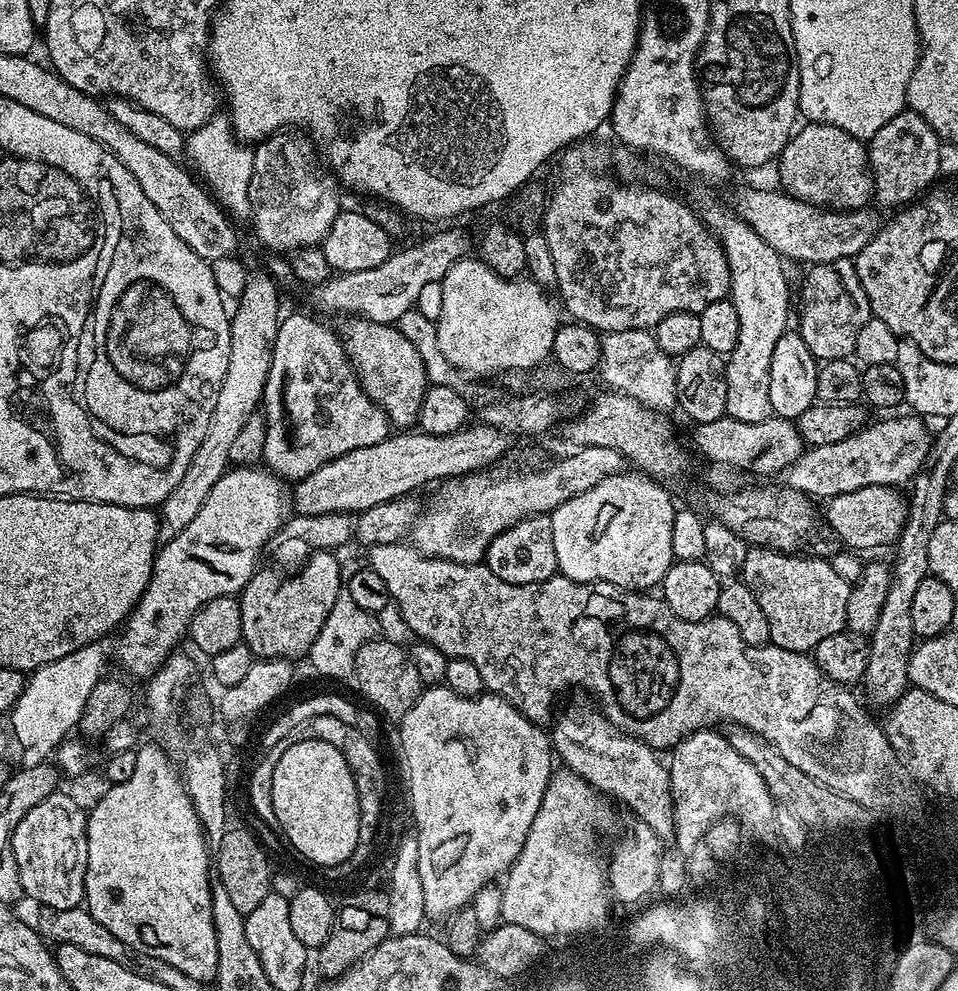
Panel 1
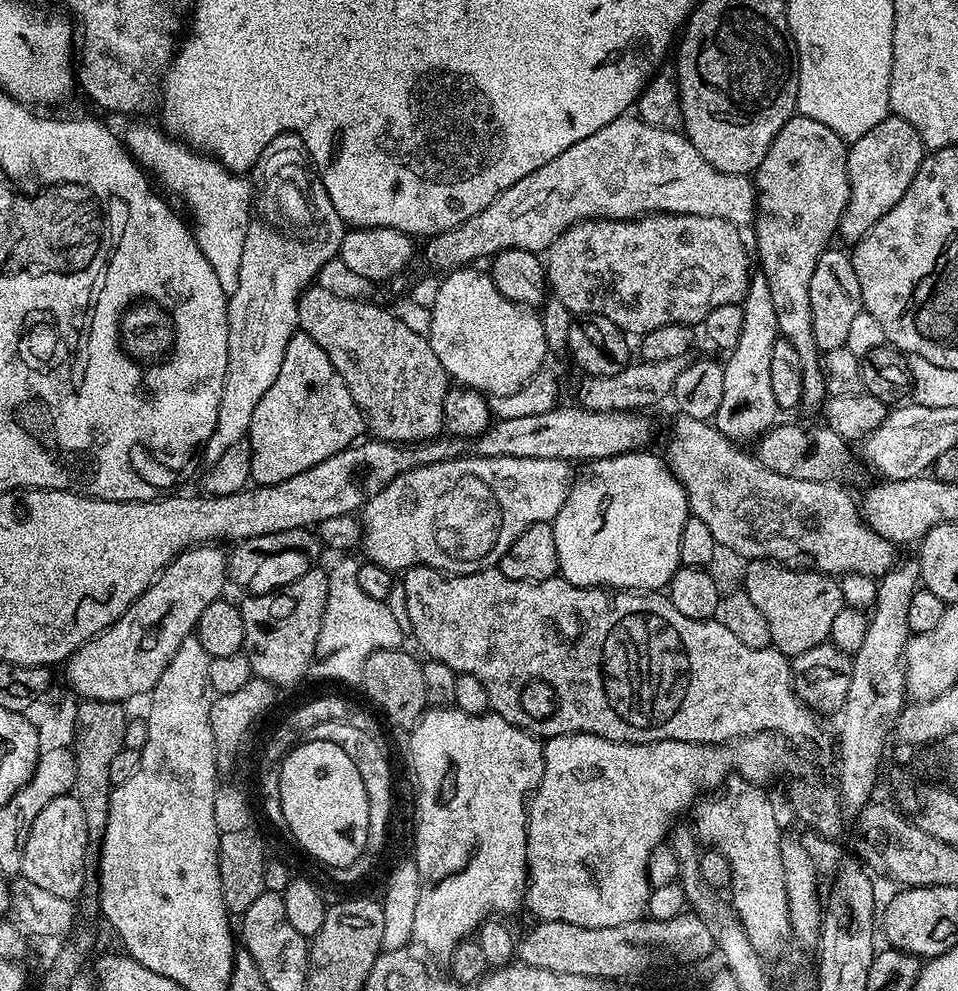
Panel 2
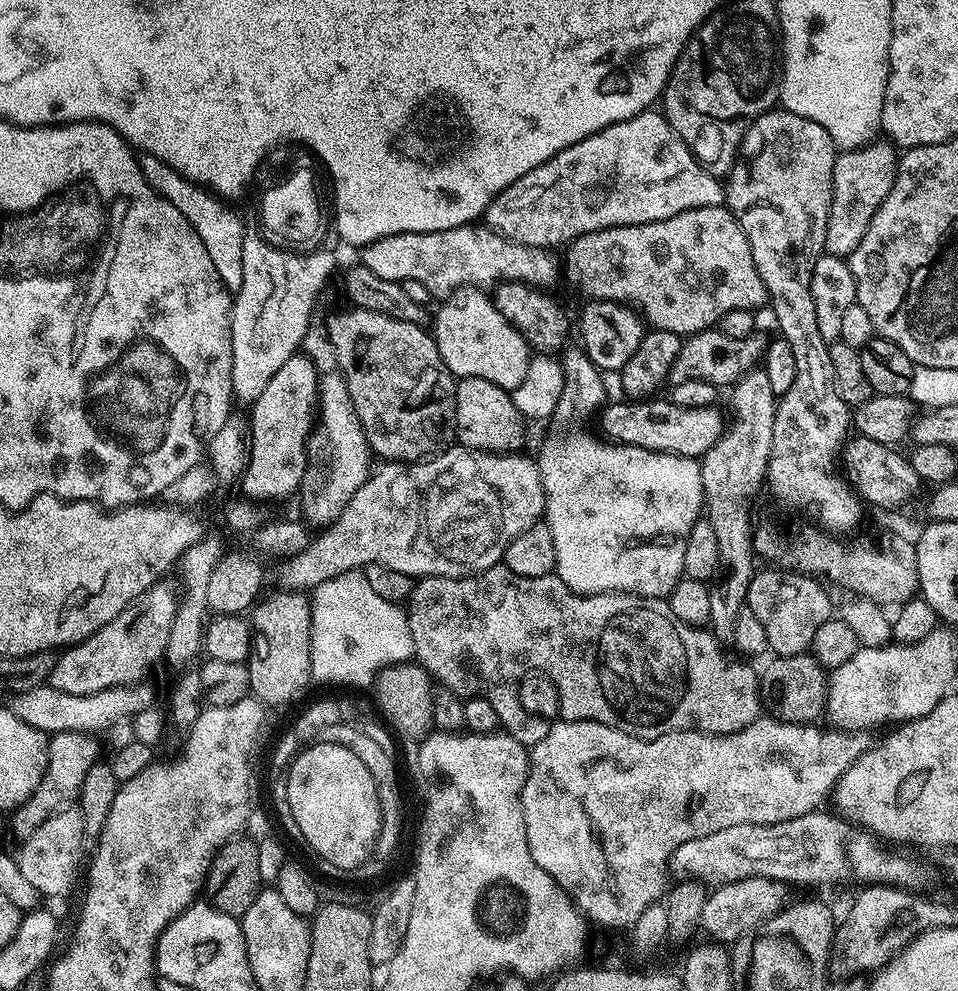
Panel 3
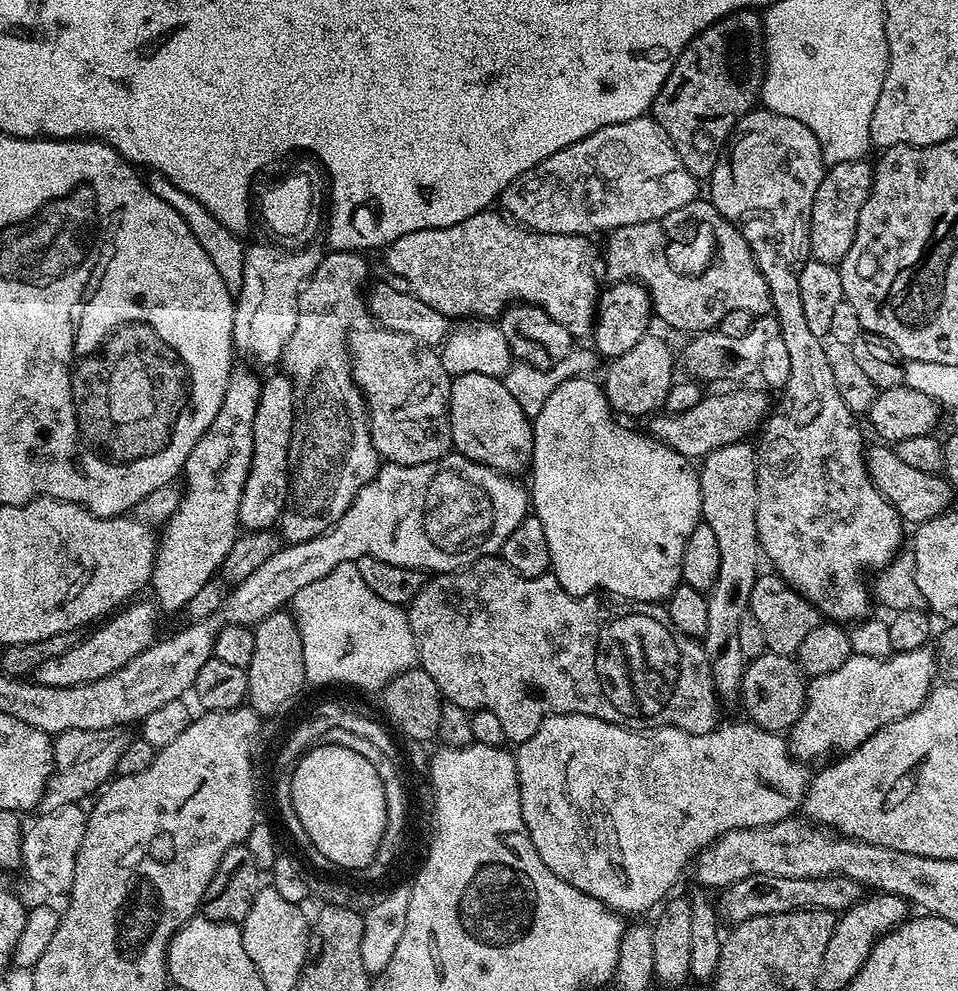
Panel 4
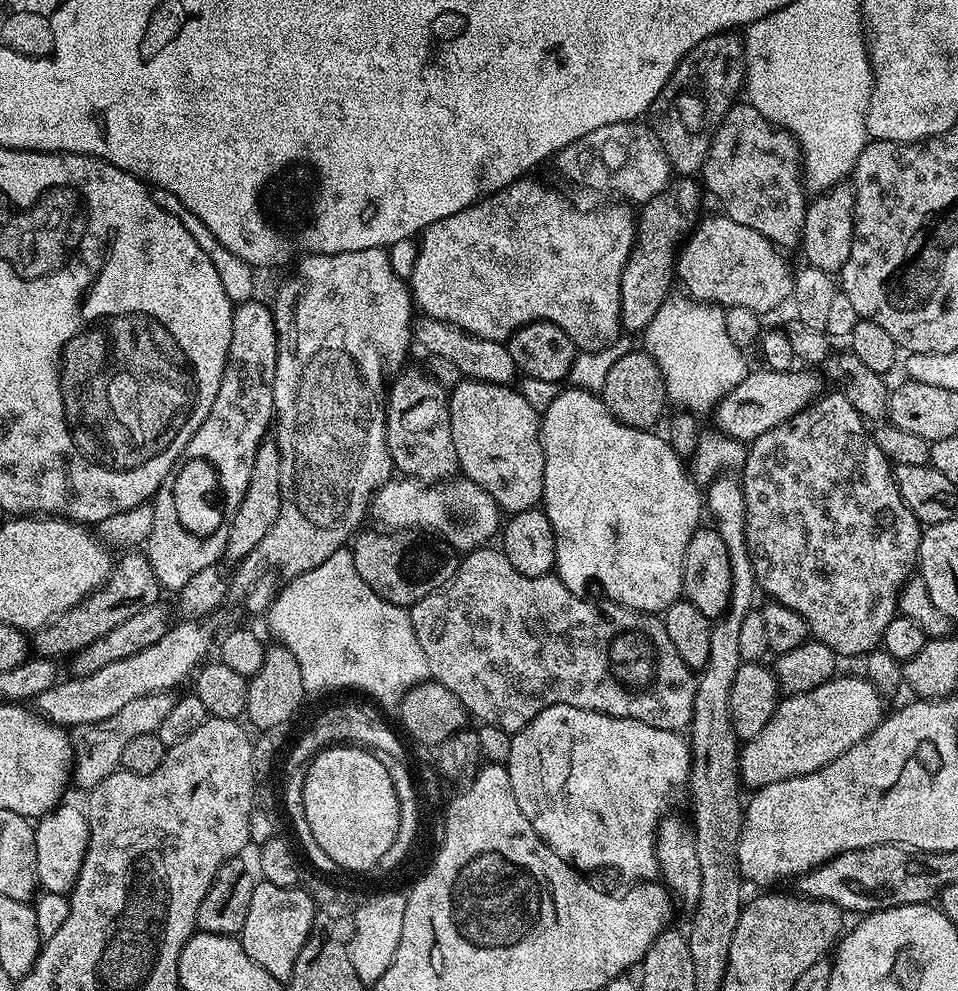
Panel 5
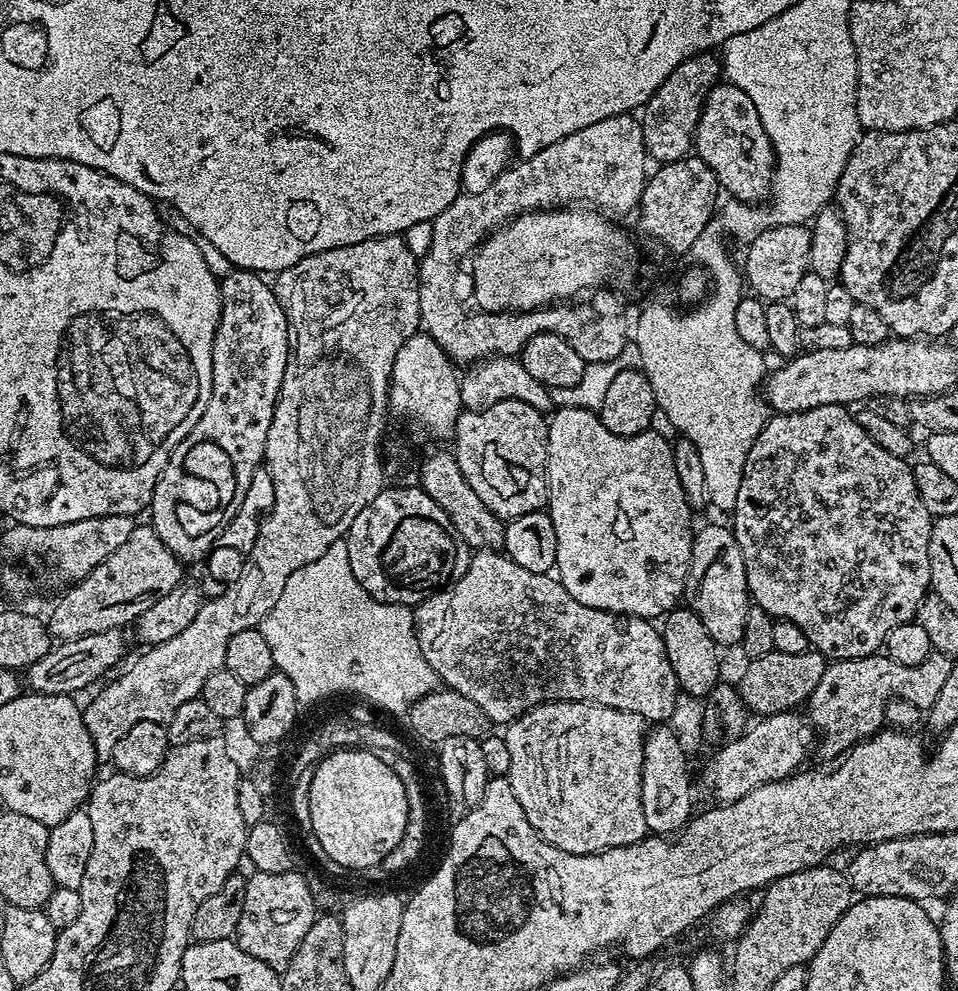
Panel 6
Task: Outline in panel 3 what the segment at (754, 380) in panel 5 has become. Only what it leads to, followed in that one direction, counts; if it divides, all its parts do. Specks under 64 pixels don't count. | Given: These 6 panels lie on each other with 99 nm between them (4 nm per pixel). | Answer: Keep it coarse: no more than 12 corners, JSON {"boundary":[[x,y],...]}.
{"boundary":[[636,398],[599,413],[603,439],[703,458],[719,407]]}

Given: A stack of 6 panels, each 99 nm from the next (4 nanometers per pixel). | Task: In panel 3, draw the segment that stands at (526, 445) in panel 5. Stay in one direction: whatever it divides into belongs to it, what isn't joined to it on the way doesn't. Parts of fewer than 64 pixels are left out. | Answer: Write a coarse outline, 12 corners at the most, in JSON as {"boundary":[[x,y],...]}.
{"boundary":[[456,386],[457,445],[517,451],[526,421],[509,389]]}

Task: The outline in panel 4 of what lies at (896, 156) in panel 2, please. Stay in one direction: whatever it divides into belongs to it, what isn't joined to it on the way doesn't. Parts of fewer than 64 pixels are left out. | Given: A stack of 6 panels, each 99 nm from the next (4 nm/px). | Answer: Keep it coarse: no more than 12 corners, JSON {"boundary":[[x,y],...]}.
{"boundary":[[867,159],[831,165],[814,194],[811,259],[838,266],[870,198]]}

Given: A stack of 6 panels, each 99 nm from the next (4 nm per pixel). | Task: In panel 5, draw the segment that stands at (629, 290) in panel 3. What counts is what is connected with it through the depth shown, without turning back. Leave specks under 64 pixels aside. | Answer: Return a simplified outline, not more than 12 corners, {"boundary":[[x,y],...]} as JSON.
{"boundary":[[705,215],[678,252],[696,302],[767,314],[792,295],[785,253]]}

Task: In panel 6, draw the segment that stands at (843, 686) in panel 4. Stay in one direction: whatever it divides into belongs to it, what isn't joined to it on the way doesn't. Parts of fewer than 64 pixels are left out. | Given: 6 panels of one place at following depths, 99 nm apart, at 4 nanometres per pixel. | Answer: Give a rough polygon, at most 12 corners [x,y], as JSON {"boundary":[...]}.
{"boundary":[[799,711],[757,719],[708,764],[713,801],[801,771],[814,732]]}

